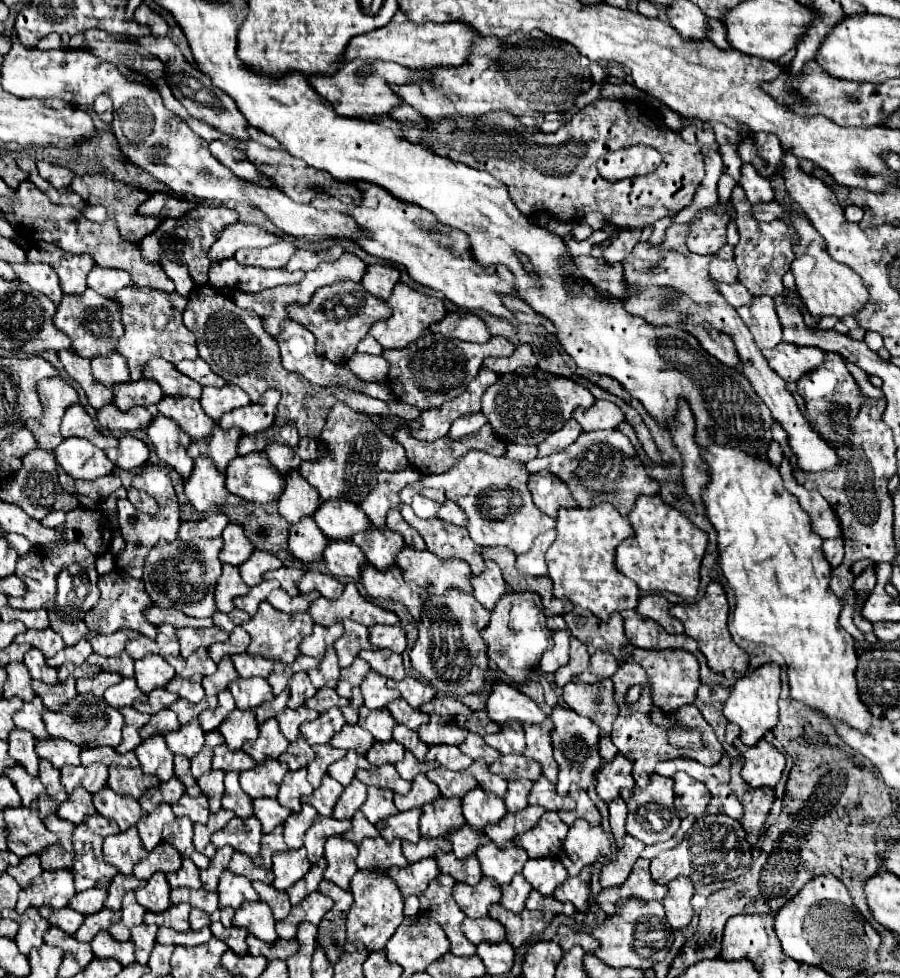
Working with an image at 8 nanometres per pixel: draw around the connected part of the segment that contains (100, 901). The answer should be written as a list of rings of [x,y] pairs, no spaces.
[[[88,889],[88,891],[76,893],[68,903],[68,907],[82,915],[92,915],[104,907],[104,899],[106,899],[106,889]]]

